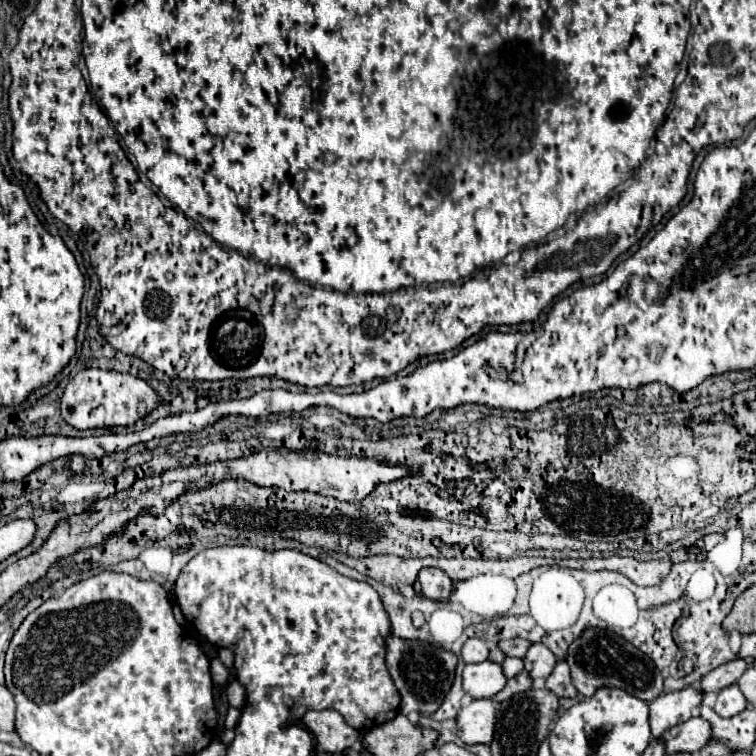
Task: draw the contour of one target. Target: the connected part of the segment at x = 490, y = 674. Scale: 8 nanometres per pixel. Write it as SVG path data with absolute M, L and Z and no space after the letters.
M491 660L479 664L467 664L463 670L463 690L473 698L493 698L507 684L503 666Z

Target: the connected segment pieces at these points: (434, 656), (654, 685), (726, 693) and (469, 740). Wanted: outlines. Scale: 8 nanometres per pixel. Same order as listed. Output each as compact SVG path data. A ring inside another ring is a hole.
M387 636L385 642L385 662L389 668L389 674L401 694L401 714L419 712L419 714L433 714L445 700L447 692L451 690L455 682L455 668L457 668L457 656L449 650L443 650L435 644L429 644L425 640L403 640L397 636Z
M587 628L579 638L575 638L567 650L567 664L571 668L571 680L577 692L587 698L603 686L621 688L645 702L655 700L663 692L663 676L653 660L649 660L649 656L645 656L625 638L605 628Z
M731 684L719 692L719 698L715 702L715 712L723 718L731 718L747 708L743 692L737 688L737 684Z
M473 700L459 710L457 734L465 744L491 744L495 732L495 706L491 700Z

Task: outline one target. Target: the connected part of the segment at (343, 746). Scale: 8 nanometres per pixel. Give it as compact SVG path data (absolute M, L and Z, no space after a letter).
M307 710L301 722L307 726L307 730L315 736L317 752L343 752L351 748L359 740L359 732L345 724L343 716L335 710Z

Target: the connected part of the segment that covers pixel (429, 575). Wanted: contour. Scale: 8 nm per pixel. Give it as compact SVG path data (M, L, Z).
M423 568L419 572L417 580L421 584L423 596L427 596L431 600L447 600L453 590L451 578L439 568Z

